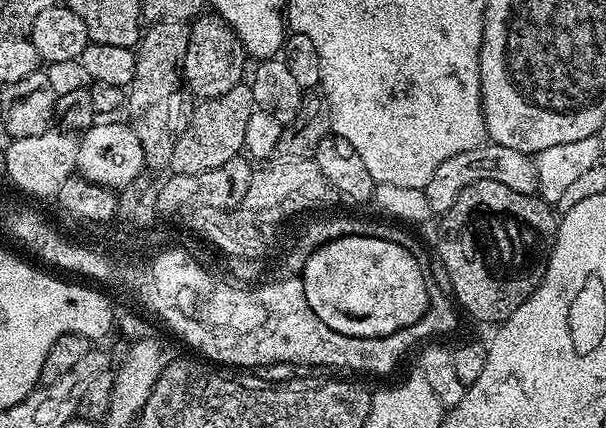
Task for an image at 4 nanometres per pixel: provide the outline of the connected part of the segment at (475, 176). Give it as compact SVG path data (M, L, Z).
M485 142L479 148L458 152L453 154L453 158L445 158L445 162L441 162L437 170L433 170L433 178L429 178L425 189L432 213L447 212L449 206L457 202L459 192L465 190L465 186L473 186L473 182L482 180L501 182L501 186L509 186L509 190L517 190L517 194L534 196L539 191L535 162L528 153L521 150L509 150L509 146Z

